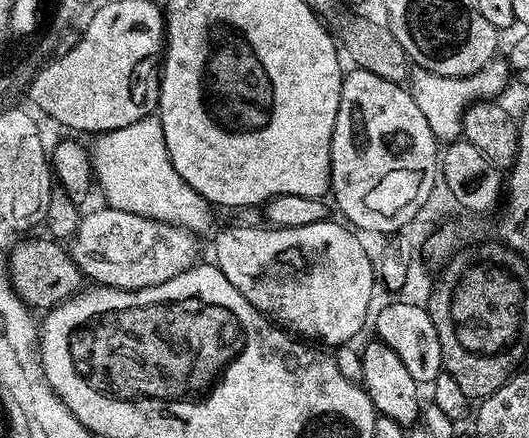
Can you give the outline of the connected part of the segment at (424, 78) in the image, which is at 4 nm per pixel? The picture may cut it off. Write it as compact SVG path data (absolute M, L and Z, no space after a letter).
M495 58L488 66L481 68L471 76L441 76L428 70L415 67L409 73L408 91L410 97L420 106L420 114L424 114L428 126L432 126L432 134L440 142L457 140L462 133L462 116L466 108L480 100L501 97L508 81L508 64L505 59Z

